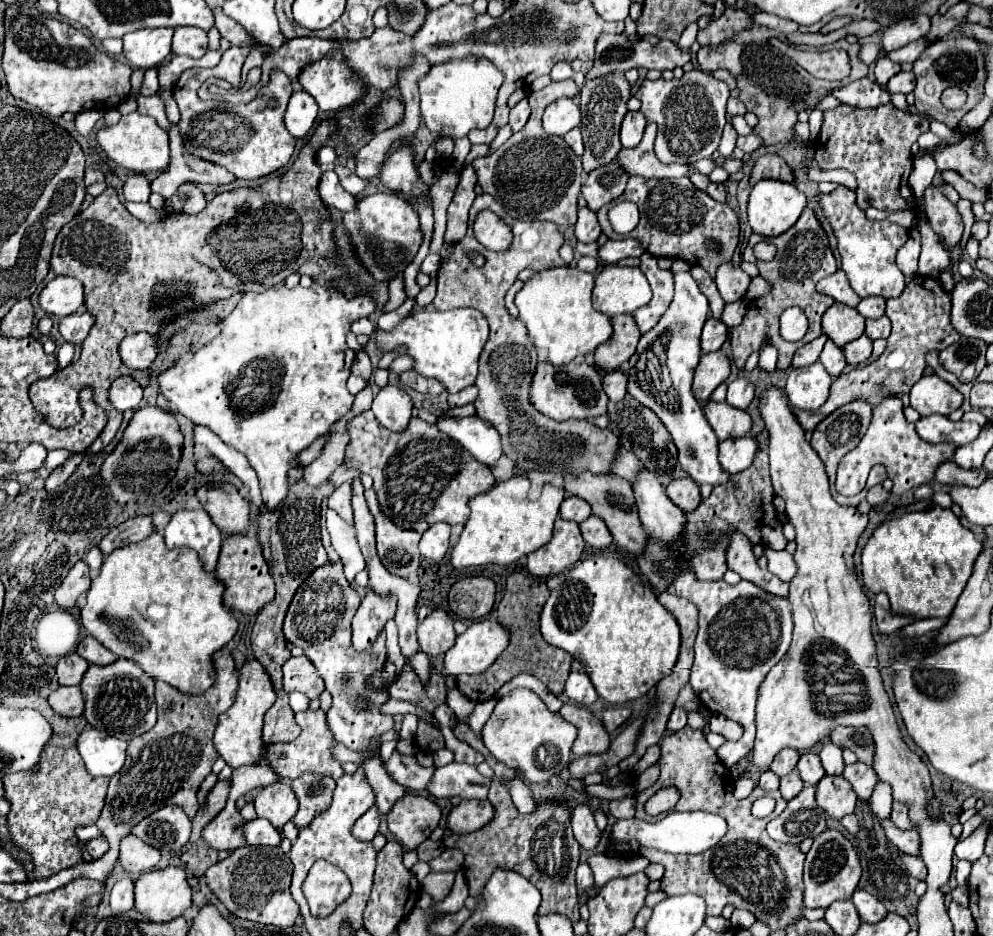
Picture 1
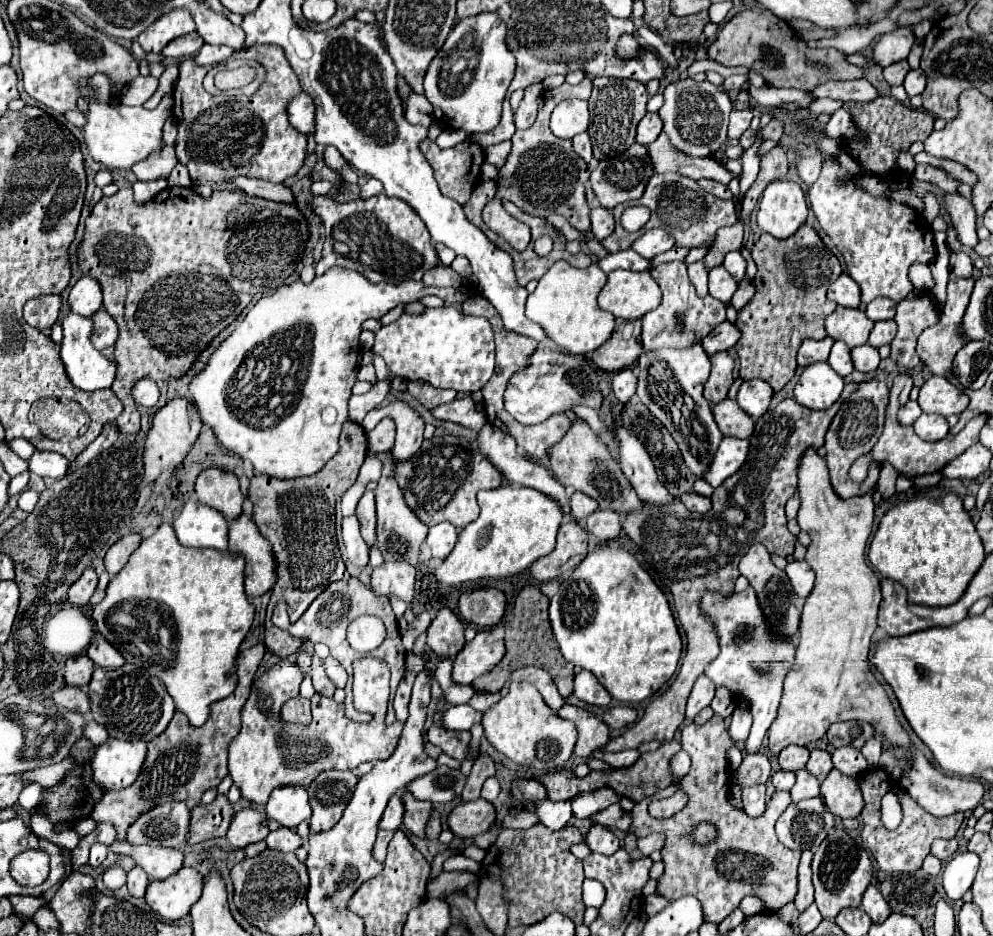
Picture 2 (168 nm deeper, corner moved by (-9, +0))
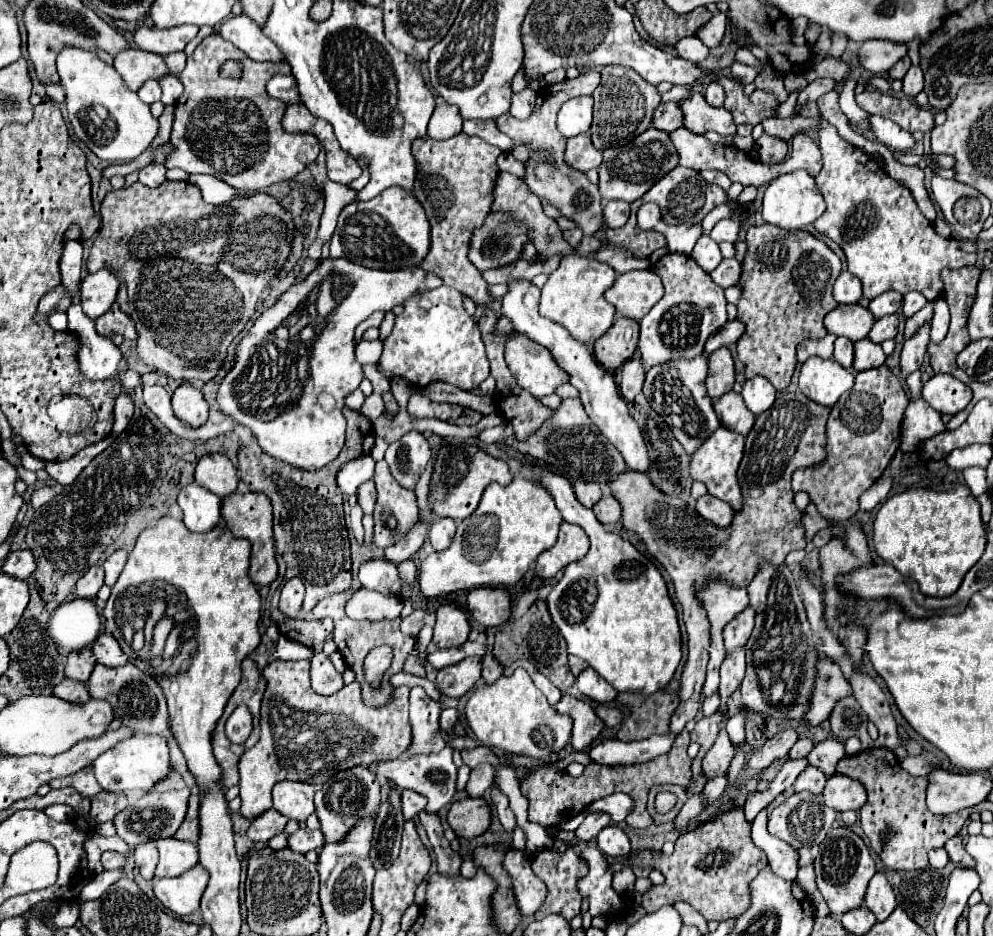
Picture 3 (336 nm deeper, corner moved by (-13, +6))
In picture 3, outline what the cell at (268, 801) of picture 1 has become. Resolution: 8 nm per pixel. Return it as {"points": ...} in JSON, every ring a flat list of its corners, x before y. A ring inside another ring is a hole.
{"points":[[277,782,273,788,273,808,287,818,305,822,315,812,313,794,313,784]]}

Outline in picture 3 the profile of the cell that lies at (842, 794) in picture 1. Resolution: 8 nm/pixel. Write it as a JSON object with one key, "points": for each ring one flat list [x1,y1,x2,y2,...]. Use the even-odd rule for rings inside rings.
{"points":[[833,774,827,778,823,798,829,808,837,812,847,812,859,810,867,802,867,792,859,780,853,780,843,774]]}

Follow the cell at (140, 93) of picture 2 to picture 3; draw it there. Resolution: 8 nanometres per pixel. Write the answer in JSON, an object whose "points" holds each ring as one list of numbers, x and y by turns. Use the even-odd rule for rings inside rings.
{"points":[[149,80,145,82,145,86,137,92,137,96,145,102,145,104,153,104,161,98,161,86,155,82,155,80]]}

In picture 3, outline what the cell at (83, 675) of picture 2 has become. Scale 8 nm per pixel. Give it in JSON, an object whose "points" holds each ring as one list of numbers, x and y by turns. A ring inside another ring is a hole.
{"points":[[89,648,71,652,69,658,67,658,67,664,65,664,65,676,71,678,71,680,87,682,95,664,97,664,97,660,95,660,95,656]]}

